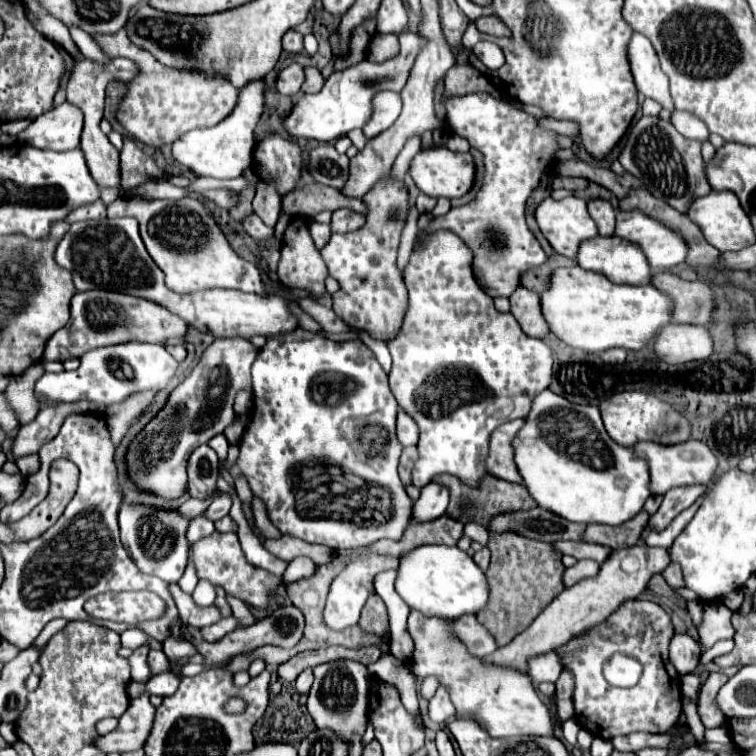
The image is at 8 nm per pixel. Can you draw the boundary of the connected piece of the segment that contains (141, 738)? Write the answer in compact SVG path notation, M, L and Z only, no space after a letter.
M149 694L131 700L127 712L119 718L117 730L99 736L97 748L103 752L131 752L145 748L149 732L153 728L155 706L149 702Z

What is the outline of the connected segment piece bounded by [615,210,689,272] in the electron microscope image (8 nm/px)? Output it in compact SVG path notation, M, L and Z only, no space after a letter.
M619 210L615 236L625 238L629 242L637 242L655 272L683 264L689 250L683 234L643 214L641 210Z

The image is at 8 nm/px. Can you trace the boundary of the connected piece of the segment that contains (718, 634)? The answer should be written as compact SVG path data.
M721 600L703 602L703 624L699 626L699 642L705 650L709 650L715 642L733 638L735 630L731 624L733 610L729 610Z

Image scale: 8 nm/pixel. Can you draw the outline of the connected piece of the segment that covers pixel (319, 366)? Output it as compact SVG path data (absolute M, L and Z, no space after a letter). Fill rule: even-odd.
M297 328L295 332L281 334L279 338L267 338L267 344L259 350L257 360L251 368L253 374L253 416L251 424L243 432L241 438L241 452L231 468L233 478L243 474L249 480L251 492L259 496L265 506L271 522L283 534L293 534L309 544L323 544L329 548L357 548L369 546L381 538L399 540L403 536L405 526L409 524L413 502L407 496L399 474L397 464L401 456L401 444L395 436L395 414L397 414L397 400L391 394L387 374L375 360L373 352L361 342L331 342L313 332ZM367 428L367 444L361 440L361 430ZM313 466L339 466L343 472L357 474L373 484L387 486L393 502L393 510L389 518L377 526L357 526L355 522L341 522L333 518L301 518L297 514L297 504L293 496L293 478L301 474L313 474Z

